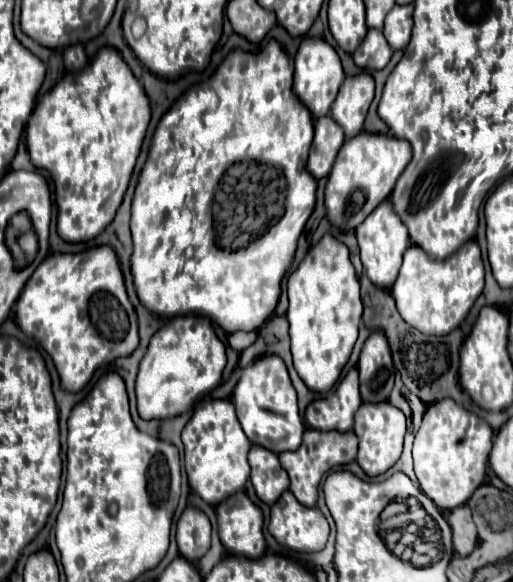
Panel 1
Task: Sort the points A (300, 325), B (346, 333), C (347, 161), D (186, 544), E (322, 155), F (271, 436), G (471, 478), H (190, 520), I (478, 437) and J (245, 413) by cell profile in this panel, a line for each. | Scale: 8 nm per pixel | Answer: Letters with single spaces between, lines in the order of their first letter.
A B
C
D H
E
F J
G I

